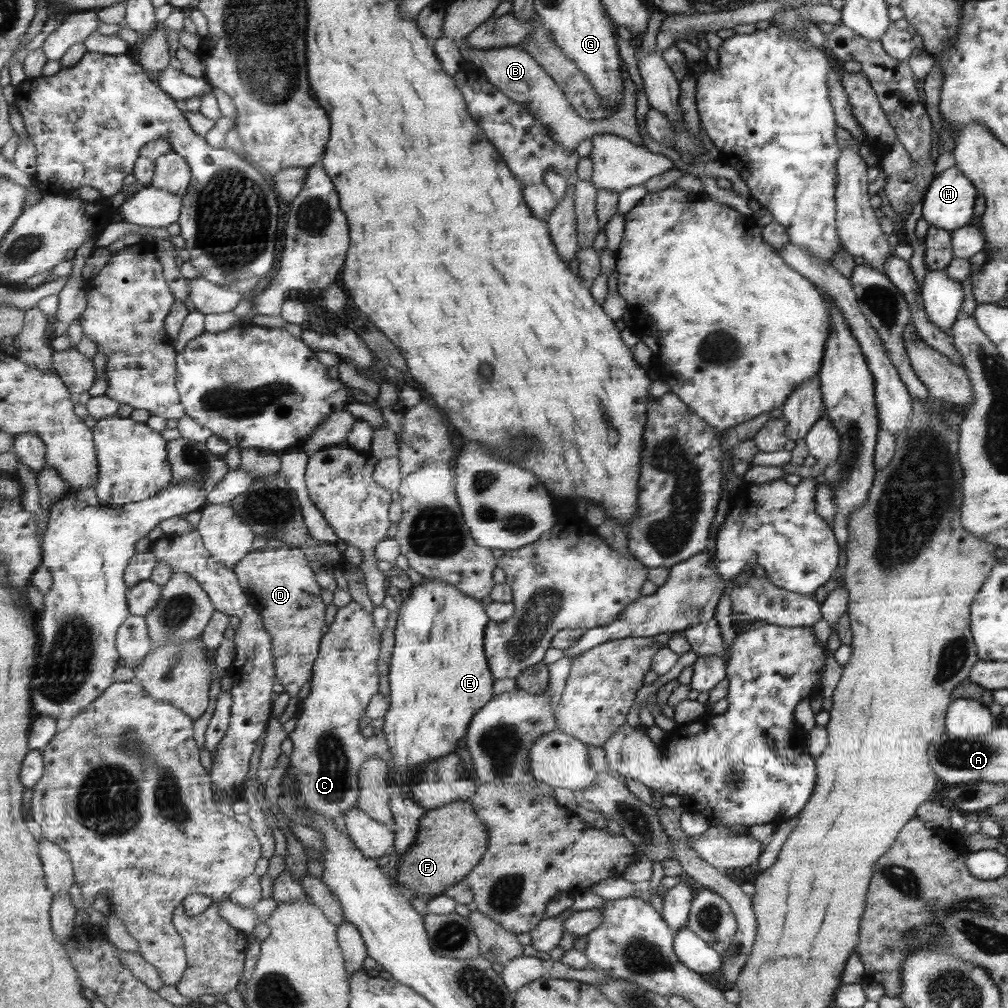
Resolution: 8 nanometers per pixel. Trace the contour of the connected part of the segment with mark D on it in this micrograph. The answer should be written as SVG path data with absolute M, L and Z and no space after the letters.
M285 544L279 548L267 548L262 545L255 547L255 550L242 558L238 565L234 566L234 571L238 574L238 579L246 593L250 596L250 602L263 617L266 632L272 638L272 655L275 659L277 682L279 682L285 691L291 697L299 694L299 688L305 686L312 680L315 661L320 657L320 648L324 634L321 628L325 628L325 602L321 598L323 588L319 586L315 571L311 563L305 556L301 548L289 548Z

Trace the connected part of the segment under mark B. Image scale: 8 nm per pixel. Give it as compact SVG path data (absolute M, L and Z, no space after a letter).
M507 47L507 49L492 49L492 50L471 50L467 54L467 61L470 61L475 65L485 71L488 79L499 87L506 95L509 95L515 102L522 104L525 108L529 109L534 117L539 122L543 122L543 126L549 130L549 136L552 136L558 143L561 143L568 151L576 151L579 143L587 137L595 137L599 134L611 134L611 136L625 137L628 138L632 143L636 145L643 146L641 136L639 135L639 126L637 126L637 86L631 78L631 74L627 72L627 66L623 65L622 77L624 78L624 93L622 96L625 98L624 102L618 106L616 113L609 115L608 118L598 119L597 121L593 119L585 119L573 108L573 105L569 102L566 94L563 92L561 86L559 86L553 77L545 70L537 60L533 58L533 55L529 54L528 51L519 49L517 47Z

